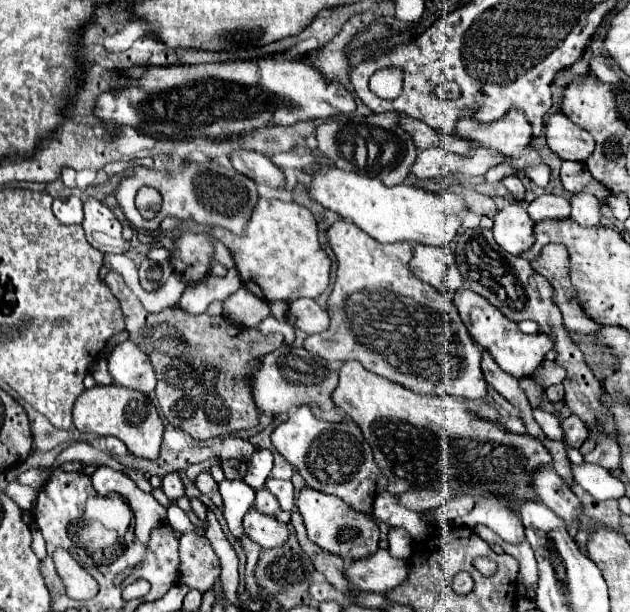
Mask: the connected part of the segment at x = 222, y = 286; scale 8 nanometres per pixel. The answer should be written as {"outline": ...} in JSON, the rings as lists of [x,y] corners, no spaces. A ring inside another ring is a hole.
{"outline":[[[234,267],[228,269],[228,275],[222,279],[208,275],[204,281],[186,287],[184,295],[180,297],[180,309],[188,315],[204,313],[212,301],[224,301],[240,287],[242,287],[242,279]]]}

